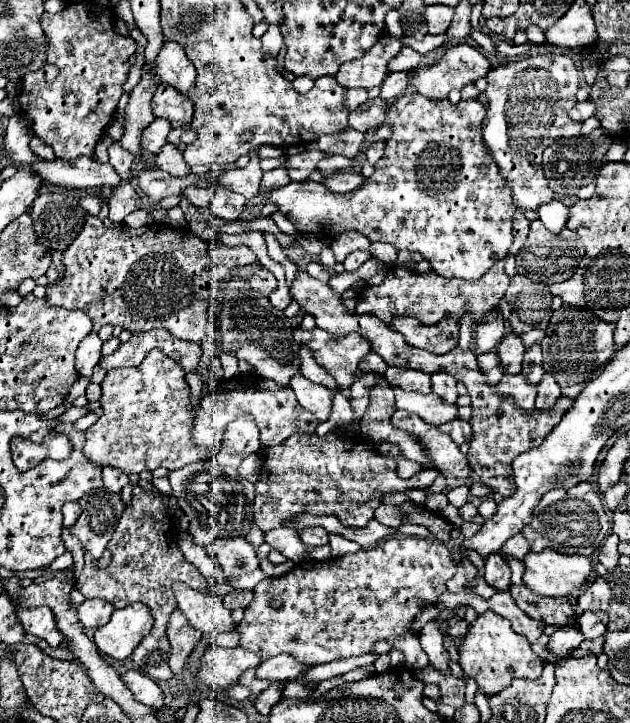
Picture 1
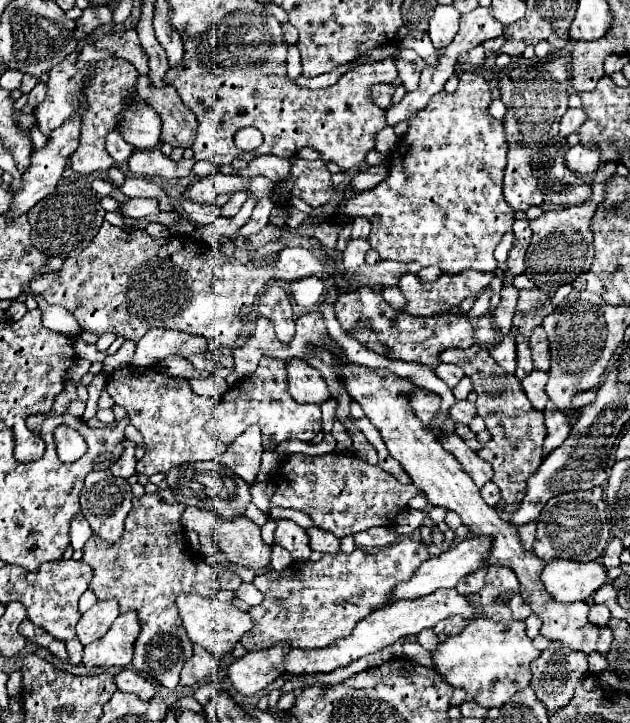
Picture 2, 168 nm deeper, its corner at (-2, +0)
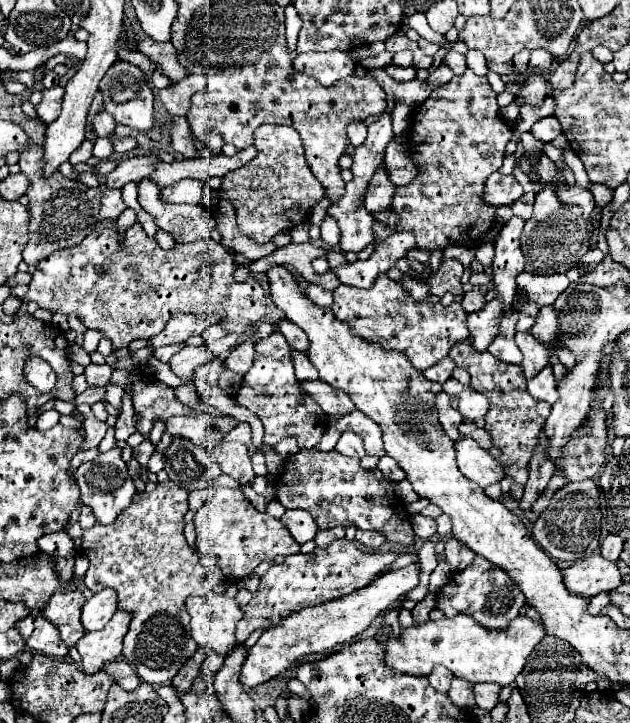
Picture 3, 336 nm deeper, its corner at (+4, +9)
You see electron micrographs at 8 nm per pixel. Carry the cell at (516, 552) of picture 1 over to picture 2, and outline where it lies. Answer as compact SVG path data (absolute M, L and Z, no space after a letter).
M536 520L524 526L518 526L518 536L520 536L520 544L524 546L524 550L532 550L532 544L536 538Z

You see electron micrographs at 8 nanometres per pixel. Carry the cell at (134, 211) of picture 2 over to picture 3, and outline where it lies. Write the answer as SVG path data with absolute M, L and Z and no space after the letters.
M108 189L108 191L102 195L100 221L104 221L104 219L116 221L124 209L126 209L126 205L124 205L124 201L122 201L122 193L120 193L118 189Z

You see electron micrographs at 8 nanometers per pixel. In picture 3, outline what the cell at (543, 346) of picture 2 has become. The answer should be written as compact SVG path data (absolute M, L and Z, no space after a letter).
M554 305L542 307L538 313L538 319L534 323L534 327L530 329L542 343L550 341L550 337L556 337L558 333L558 311L554 309Z

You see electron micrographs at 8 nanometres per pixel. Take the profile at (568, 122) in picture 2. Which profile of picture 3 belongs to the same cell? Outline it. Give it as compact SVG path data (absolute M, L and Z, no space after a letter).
M550 115L550 117L544 117L538 123L534 123L530 133L534 135L534 139L538 139L542 143L552 143L562 133L562 127L560 127L560 121L554 115Z

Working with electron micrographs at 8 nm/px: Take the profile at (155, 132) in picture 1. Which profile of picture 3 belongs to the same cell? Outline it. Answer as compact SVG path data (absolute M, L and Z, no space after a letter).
M116 61L108 73L104 75L104 79L100 81L100 93L104 99L104 109L114 117L116 123L120 125L128 125L136 131L148 131L154 125L154 113L152 113L152 89L146 83L144 73L128 63L128 61Z

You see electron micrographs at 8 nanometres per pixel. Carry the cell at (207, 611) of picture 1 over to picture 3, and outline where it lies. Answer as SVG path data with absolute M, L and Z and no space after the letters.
M204 595L186 599L192 617L192 637L200 647L228 655L234 645L236 623L244 617L238 603L226 595Z

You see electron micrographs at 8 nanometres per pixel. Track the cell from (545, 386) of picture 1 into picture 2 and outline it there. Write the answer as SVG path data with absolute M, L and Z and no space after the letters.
M550 399L547 401L544 413L546 415L546 428L548 428L548 436L544 440L544 454L548 454L550 450L560 446L568 438L570 424L568 424L566 414L564 412L557 412L554 403Z

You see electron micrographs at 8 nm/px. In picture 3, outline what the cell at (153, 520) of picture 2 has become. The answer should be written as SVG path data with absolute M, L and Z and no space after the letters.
M174 481L158 483L152 493L136 493L130 507L126 507L114 523L102 525L96 523L90 529L84 529L82 553L90 561L88 575L84 577L86 587L92 593L112 587L118 593L118 609L132 615L130 631L124 639L122 657L138 671L142 681L150 685L170 683L180 667L194 655L198 649L190 633L190 615L184 607L188 595L206 595L212 589L212 579L208 579L206 569L200 563L198 553L188 547L184 539L184 515L188 511L188 491Z

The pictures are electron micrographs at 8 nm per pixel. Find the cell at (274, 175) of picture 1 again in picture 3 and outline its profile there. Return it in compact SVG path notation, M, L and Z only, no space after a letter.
M150 179L138 183L138 201L142 209L150 213L158 229L170 233L176 243L206 239L216 227L210 215L200 215L200 205L166 205L158 193L160 189Z

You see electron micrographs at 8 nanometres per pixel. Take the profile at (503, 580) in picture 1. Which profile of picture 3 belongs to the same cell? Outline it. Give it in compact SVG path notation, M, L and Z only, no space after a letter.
M476 557L466 569L450 573L448 583L438 593L436 607L446 617L456 617L460 613L466 613L474 617L476 623L480 623L488 631L504 631L508 629L510 619L518 617L520 607L526 605L526 597L520 591L520 587L496 565L490 565L484 557Z

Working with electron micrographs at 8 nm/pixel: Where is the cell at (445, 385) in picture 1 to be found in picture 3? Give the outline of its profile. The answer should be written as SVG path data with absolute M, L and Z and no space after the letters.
M444 359L444 361L440 361L438 365L434 365L434 367L430 367L430 369L426 369L424 371L424 377L428 379L428 381L436 381L436 383L446 383L448 379L450 379L450 375L452 375L452 369L454 369L456 365L454 365L454 361L452 359Z

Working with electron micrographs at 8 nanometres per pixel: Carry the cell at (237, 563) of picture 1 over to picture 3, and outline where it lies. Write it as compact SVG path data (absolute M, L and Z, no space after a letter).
M216 489L212 499L196 513L194 525L198 551L202 555L216 557L226 579L244 579L254 573L256 565L262 561L274 561L276 557L300 553L300 545L294 537L290 537L282 521L256 511L240 489Z

